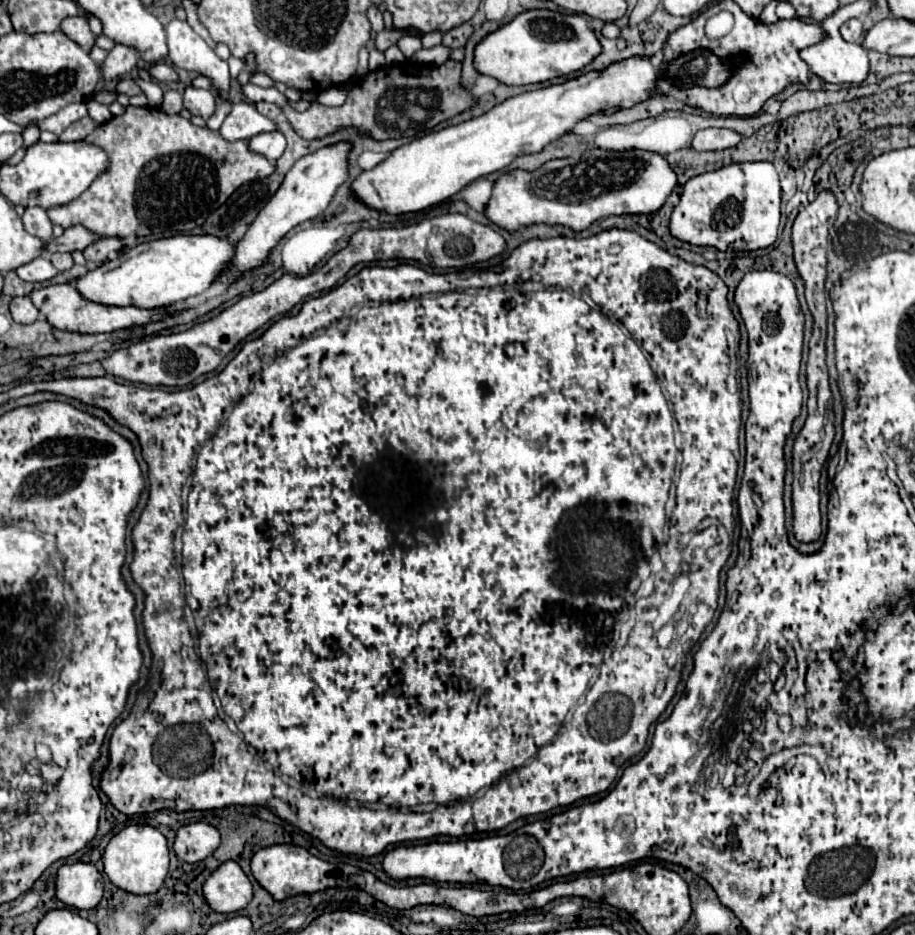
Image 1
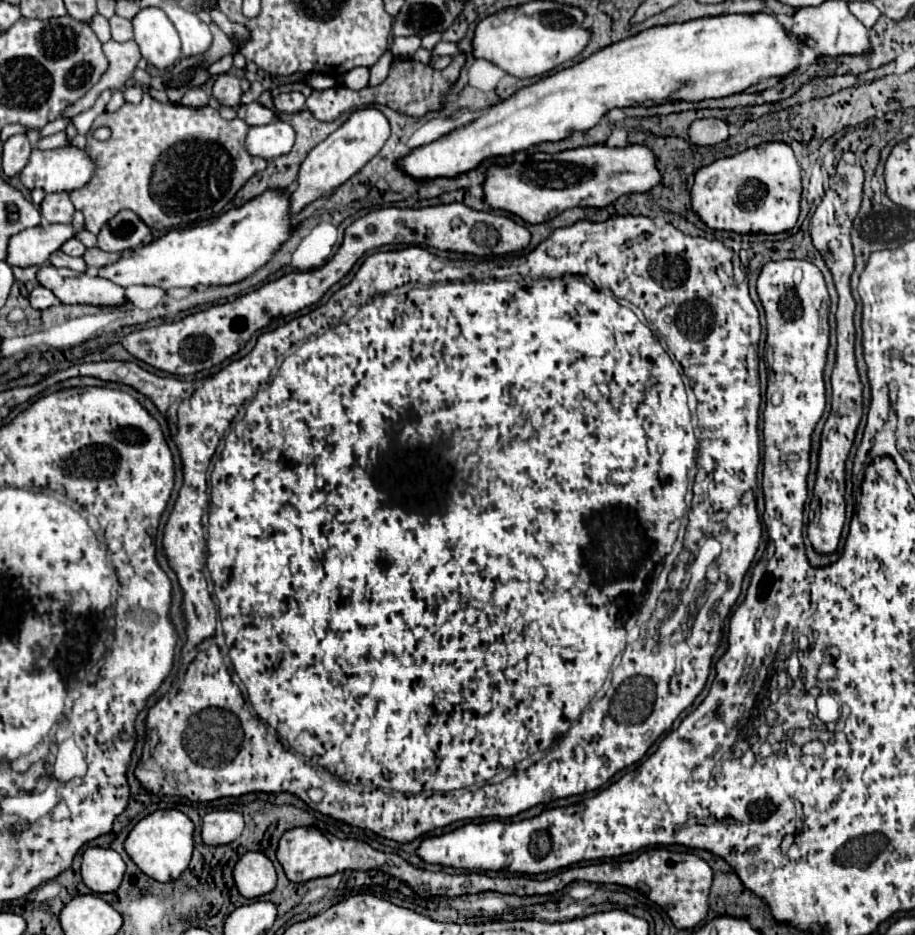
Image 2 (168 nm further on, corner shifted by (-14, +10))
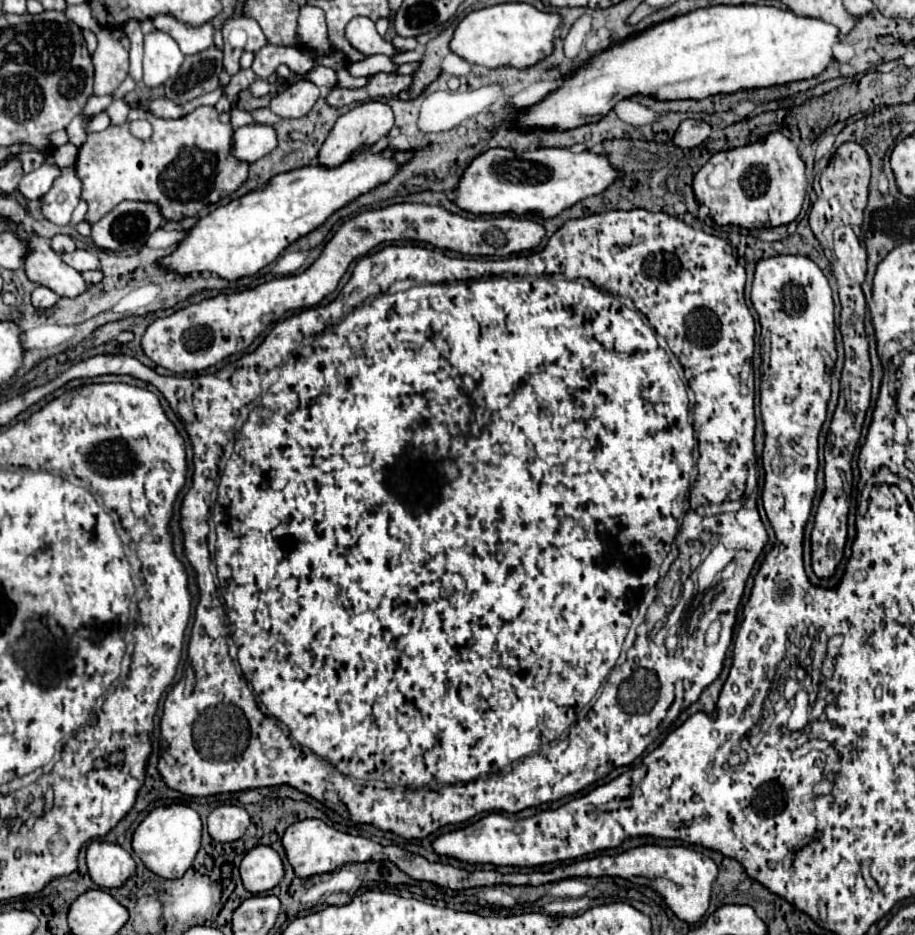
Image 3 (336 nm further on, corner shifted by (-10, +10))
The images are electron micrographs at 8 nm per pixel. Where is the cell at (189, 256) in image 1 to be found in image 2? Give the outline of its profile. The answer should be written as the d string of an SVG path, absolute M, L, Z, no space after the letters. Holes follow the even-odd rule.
M267 190L255 196L255 200L231 208L209 222L183 230L169 230L149 246L137 248L131 258L121 258L115 264L99 268L99 276L119 286L149 284L163 290L235 284L263 268L289 240L293 230L295 214L291 212L289 194L285 190Z

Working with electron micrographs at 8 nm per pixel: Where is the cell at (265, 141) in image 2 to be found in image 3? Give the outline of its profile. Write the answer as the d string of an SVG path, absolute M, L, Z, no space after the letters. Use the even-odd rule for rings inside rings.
M249 124L235 130L233 156L245 162L255 162L277 148L277 132L267 124Z

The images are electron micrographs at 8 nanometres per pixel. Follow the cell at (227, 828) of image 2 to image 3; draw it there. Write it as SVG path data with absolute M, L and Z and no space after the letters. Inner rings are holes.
M219 806L207 816L207 832L215 842L233 842L249 826L249 814L241 806Z

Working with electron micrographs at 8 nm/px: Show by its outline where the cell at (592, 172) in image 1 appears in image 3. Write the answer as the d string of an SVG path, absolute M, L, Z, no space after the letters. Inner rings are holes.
M491 148L477 156L463 174L455 204L473 214L535 214L551 218L587 196L601 194L621 176L623 172L613 168L607 156L589 150L577 154L569 152L569 148L537 148L517 156L505 148Z

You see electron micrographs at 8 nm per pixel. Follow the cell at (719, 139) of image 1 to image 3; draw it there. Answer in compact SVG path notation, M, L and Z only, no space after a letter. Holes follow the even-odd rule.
M683 120L677 128L673 142L679 148L695 148L711 136L711 126L703 120Z

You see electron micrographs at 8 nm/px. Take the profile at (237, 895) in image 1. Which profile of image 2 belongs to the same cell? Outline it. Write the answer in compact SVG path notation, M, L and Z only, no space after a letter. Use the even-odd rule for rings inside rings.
M247 852L233 868L235 884L245 898L259 898L277 884L273 862L263 852Z

